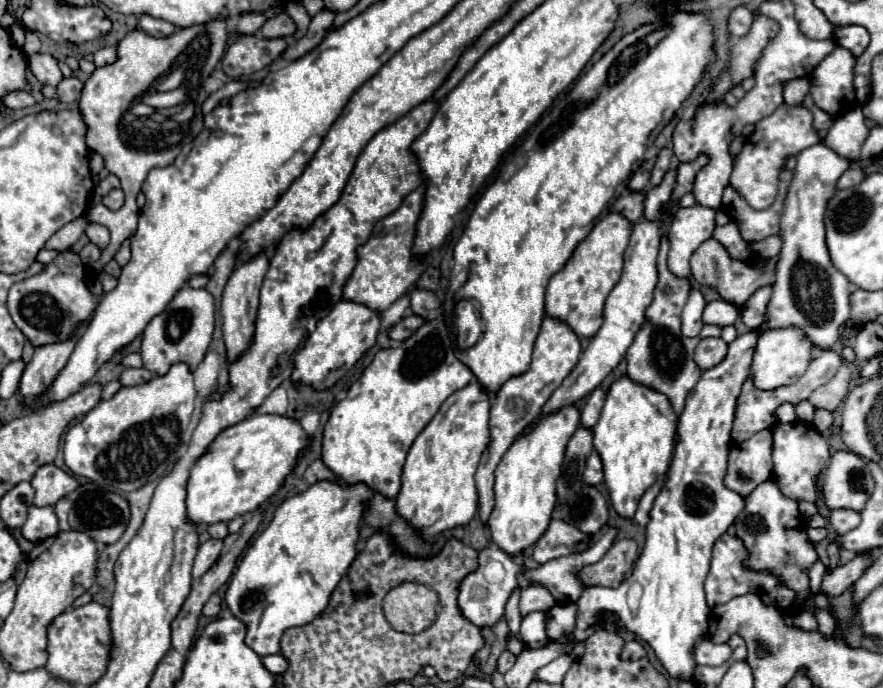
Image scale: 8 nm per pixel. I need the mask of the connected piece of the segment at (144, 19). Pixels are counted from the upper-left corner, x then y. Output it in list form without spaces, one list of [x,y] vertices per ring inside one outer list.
[[[140,14],[140,16],[138,16],[138,24],[140,24],[142,30],[146,30],[146,32],[152,34],[152,36],[168,36],[168,34],[172,34],[174,28],[176,28],[174,24],[164,22],[164,20],[160,20],[160,18],[154,18],[154,16],[150,16],[150,14]]]

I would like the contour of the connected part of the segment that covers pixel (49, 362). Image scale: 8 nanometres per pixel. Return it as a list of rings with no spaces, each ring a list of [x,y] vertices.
[[[76,338],[60,342],[60,344],[46,344],[36,348],[32,360],[24,368],[22,380],[20,380],[20,396],[22,398],[38,398],[42,396],[50,384],[56,380],[56,376],[64,370],[74,346]]]

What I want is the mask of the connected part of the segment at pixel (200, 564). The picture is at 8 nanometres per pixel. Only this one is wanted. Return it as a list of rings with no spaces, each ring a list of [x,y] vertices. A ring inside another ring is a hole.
[[[210,538],[204,544],[200,544],[198,554],[194,558],[194,568],[192,568],[194,582],[200,580],[200,576],[212,568],[212,564],[218,560],[218,556],[222,552],[222,546],[224,546],[224,542],[222,540],[214,540],[214,538]]]

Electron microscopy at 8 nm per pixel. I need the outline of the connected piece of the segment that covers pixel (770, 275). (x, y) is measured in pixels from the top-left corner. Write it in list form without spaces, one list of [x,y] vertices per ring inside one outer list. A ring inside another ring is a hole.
[[[706,240],[694,254],[690,260],[692,266],[692,278],[698,284],[706,284],[706,286],[714,286],[718,290],[718,294],[736,304],[736,306],[744,306],[746,300],[752,296],[752,292],[756,292],[762,286],[774,286],[774,274],[776,274],[776,264],[778,264],[778,256],[770,258],[768,264],[764,268],[754,268],[750,264],[740,264],[740,260],[728,260],[728,252],[724,252],[724,246],[720,242]]]

